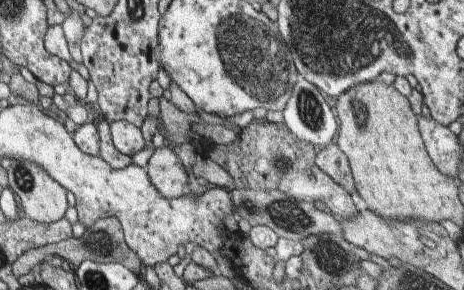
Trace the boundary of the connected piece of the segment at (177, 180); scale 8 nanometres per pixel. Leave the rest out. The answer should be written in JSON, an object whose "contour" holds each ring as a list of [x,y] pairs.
{"contour":[[[168,145],[155,149],[146,171],[151,185],[162,198],[168,200],[183,196],[188,175],[179,157]]]}

